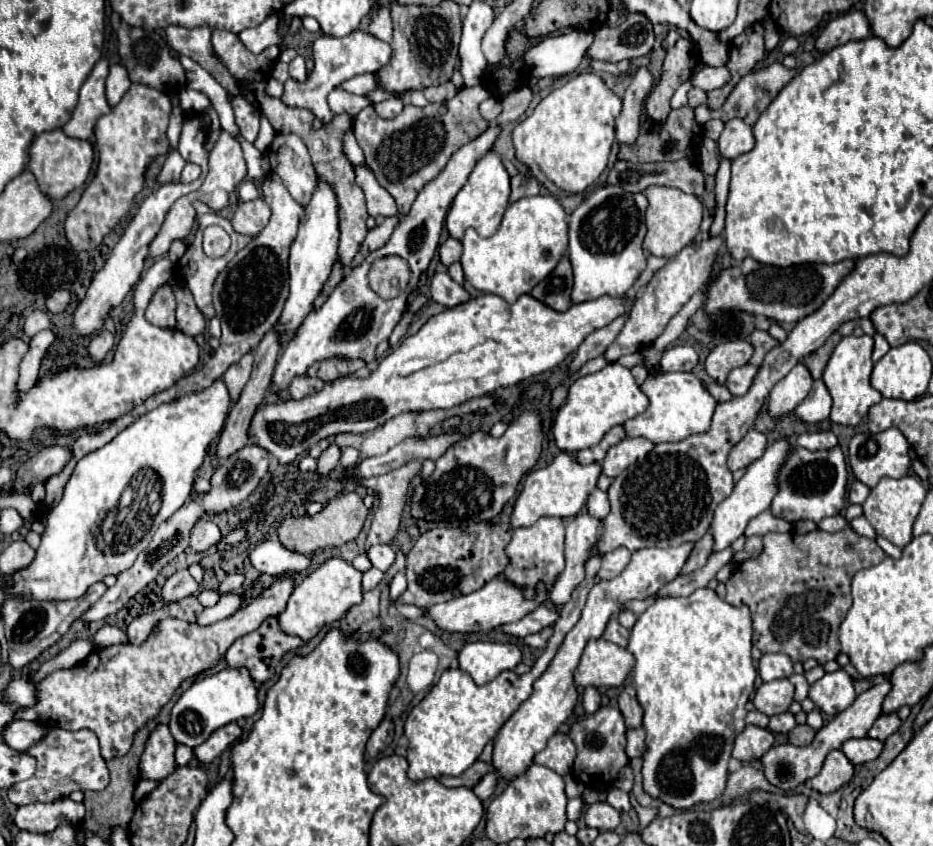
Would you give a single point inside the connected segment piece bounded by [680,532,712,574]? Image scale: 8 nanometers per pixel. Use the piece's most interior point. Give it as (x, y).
(698, 556)

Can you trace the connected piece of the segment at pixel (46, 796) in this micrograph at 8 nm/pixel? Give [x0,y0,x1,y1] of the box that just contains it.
[8,728,110,806]

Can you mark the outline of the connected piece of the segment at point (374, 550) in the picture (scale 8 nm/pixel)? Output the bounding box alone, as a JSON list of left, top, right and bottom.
[366,544,396,572]

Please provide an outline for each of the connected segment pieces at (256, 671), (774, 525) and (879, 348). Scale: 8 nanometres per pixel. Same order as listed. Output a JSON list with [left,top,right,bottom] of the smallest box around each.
[[226,616,302,684],[744,510,792,536],[872,334,890,362]]

